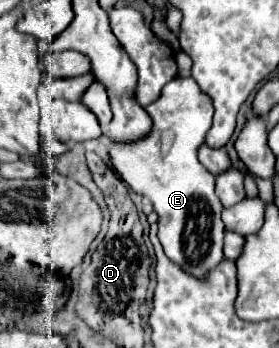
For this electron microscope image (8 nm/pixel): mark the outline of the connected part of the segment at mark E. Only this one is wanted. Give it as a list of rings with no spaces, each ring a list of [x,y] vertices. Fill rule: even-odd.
[[[173,79],[155,103],[145,109],[153,121],[151,131],[129,143],[111,143],[109,157],[113,169],[139,195],[151,199],[159,215],[159,239],[165,255],[193,275],[205,275],[223,259],[221,201],[215,193],[215,175],[197,159],[199,147],[211,129],[213,103],[199,85]]]

